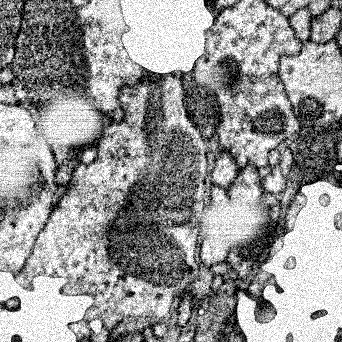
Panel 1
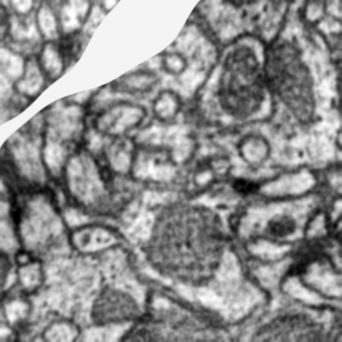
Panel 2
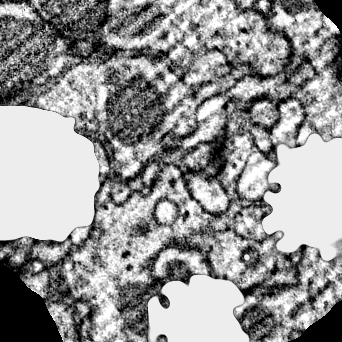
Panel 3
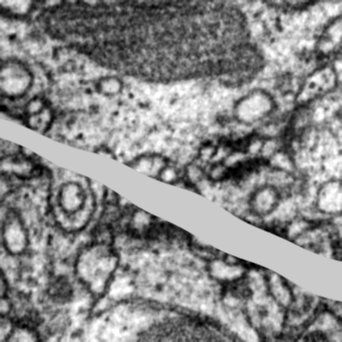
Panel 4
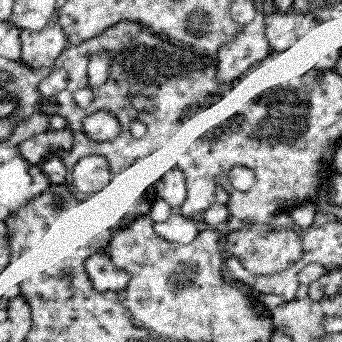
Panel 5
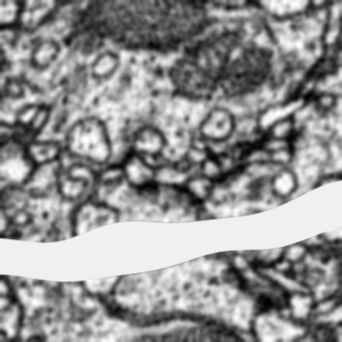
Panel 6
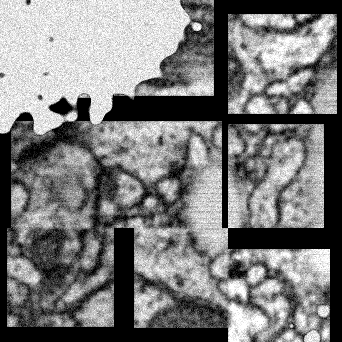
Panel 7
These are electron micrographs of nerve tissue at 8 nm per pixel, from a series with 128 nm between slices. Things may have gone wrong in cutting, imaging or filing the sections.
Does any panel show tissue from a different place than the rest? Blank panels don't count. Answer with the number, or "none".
1

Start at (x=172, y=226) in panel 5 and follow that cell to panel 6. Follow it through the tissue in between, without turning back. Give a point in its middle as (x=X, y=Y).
(x=168, y=175)

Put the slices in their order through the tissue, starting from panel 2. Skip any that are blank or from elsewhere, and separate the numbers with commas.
2, 3, 5, 6, 4, 7

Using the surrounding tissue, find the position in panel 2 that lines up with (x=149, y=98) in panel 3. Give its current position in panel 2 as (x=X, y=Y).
(x=164, y=244)

